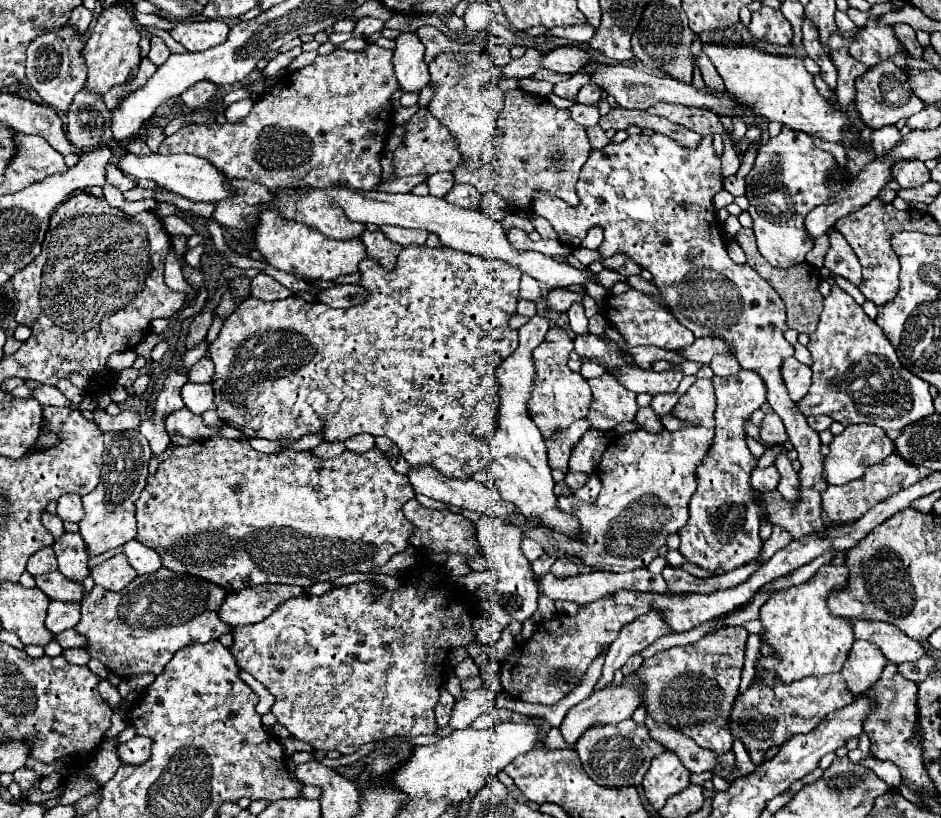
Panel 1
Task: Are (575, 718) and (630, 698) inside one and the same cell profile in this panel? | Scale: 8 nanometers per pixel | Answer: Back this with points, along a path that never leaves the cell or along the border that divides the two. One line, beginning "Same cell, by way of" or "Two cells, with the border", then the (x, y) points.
Same cell, by way of (594, 711)

